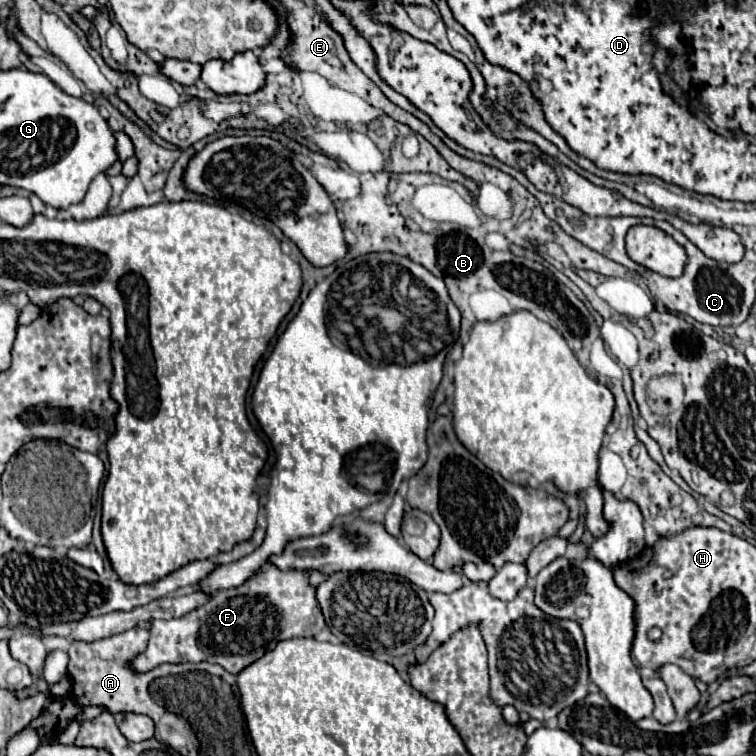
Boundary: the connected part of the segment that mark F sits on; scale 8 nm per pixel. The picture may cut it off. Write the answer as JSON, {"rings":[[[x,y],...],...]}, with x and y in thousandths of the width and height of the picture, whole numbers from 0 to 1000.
{"rings":[[[351,747],[321,774],[287,782],[271,800],[237,819],[205,819],[197,832],[197,856],[173,874],[173,882],[189,890],[213,877],[276,874],[313,893],[358,861],[361,851],[388,843],[414,843],[425,829],[430,824],[417,798],[417,776],[406,771],[406,755],[369,755]]]}

